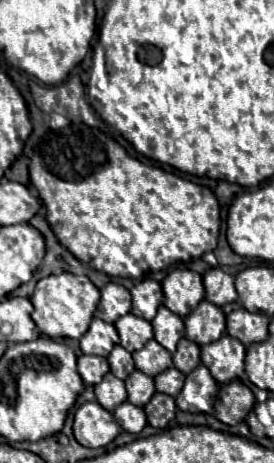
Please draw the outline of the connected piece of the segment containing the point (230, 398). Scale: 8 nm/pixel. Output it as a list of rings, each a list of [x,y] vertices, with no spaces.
[[[232,381],[232,383],[220,387],[214,415],[216,415],[216,419],[220,419],[226,425],[236,425],[246,419],[246,415],[254,407],[254,403],[256,403],[256,399],[244,383]]]

